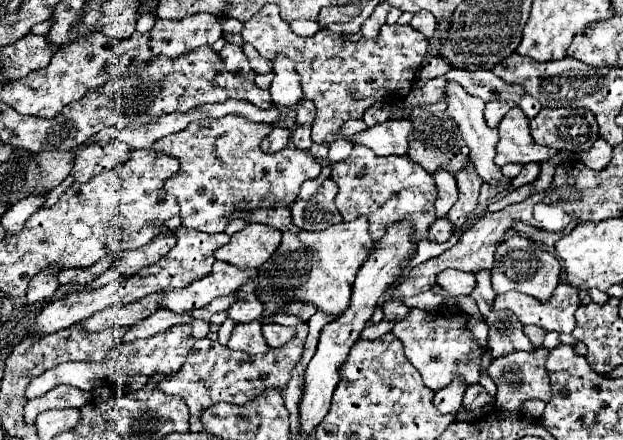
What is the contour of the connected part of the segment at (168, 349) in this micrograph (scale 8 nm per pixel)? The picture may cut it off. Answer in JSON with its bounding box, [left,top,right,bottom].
[26,319,208,398]

